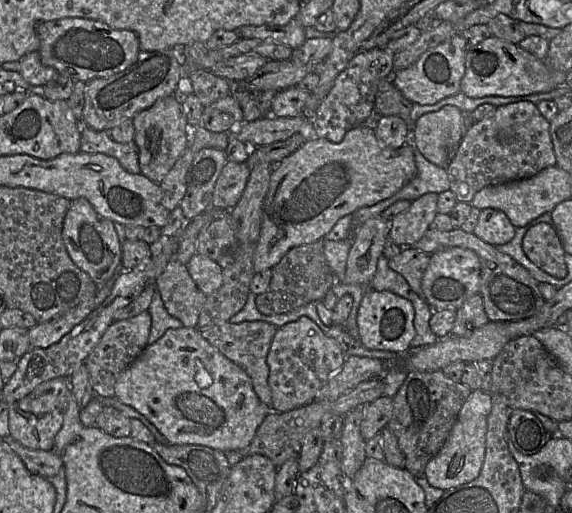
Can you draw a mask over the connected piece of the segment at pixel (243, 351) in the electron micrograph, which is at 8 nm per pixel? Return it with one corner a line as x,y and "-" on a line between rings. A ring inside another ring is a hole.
245,321
239,324
228,322
199,329
203,338
214,346
226,358
245,370
251,379
253,389
260,401
268,406
272,404
272,394
268,384
269,367
267,354
277,327
265,321

